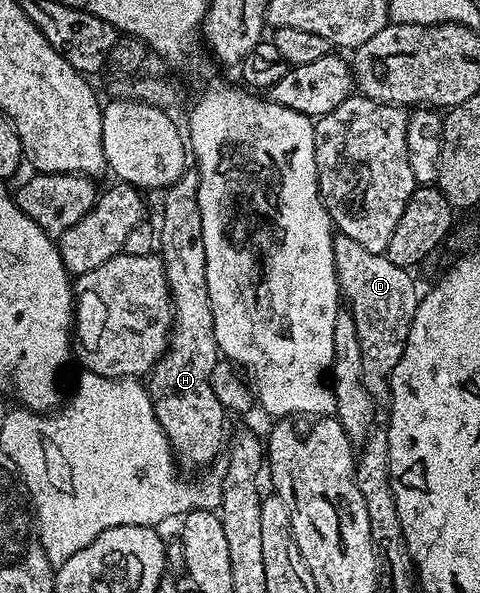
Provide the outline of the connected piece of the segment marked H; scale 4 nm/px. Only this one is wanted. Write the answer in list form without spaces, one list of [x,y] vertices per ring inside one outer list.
[[[186,170],[171,187],[164,189],[163,196],[159,255],[169,283],[169,297],[173,299],[173,331],[165,352],[148,373],[147,387],[155,418],[159,418],[159,426],[163,426],[167,434],[176,463],[182,469],[197,468],[215,459],[220,448],[222,451],[227,413],[219,398],[215,398],[213,389],[213,371],[217,368],[219,353],[211,298],[207,294],[207,254],[203,250],[203,218],[199,218],[196,171]]]

